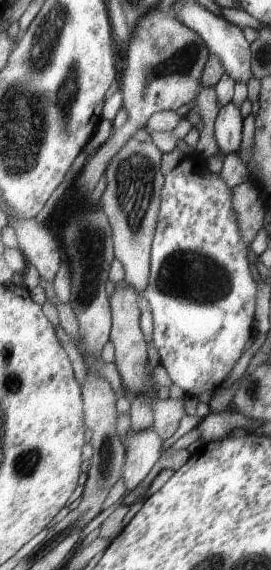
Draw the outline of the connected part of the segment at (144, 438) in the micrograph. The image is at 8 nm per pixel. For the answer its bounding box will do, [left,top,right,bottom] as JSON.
[123,427,164,492]

